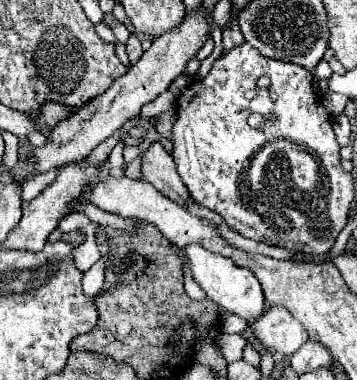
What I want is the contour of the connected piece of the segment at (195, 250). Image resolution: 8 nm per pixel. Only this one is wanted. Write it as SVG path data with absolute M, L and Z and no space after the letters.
M192 243L188 245L186 249L186 257L188 257L188 263L190 263L190 271L192 271L192 277L194 281L204 289L204 293L224 311L228 313L234 313L234 315L240 315L248 321L256 319L262 315L262 309L264 309L264 295L262 295L262 287L258 283L258 279L254 277L252 271L244 269L244 267L238 267L232 259L226 259L226 257L220 257L216 253L210 253L206 251L204 247Z

